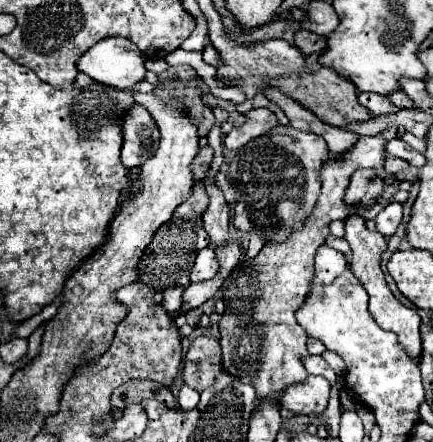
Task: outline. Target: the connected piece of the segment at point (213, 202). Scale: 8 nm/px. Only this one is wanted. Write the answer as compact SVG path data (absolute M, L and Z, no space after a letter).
M204 180L204 186L210 194L208 210L204 212L204 228L212 240L212 248L230 240L230 206L222 196L222 190L216 184Z

